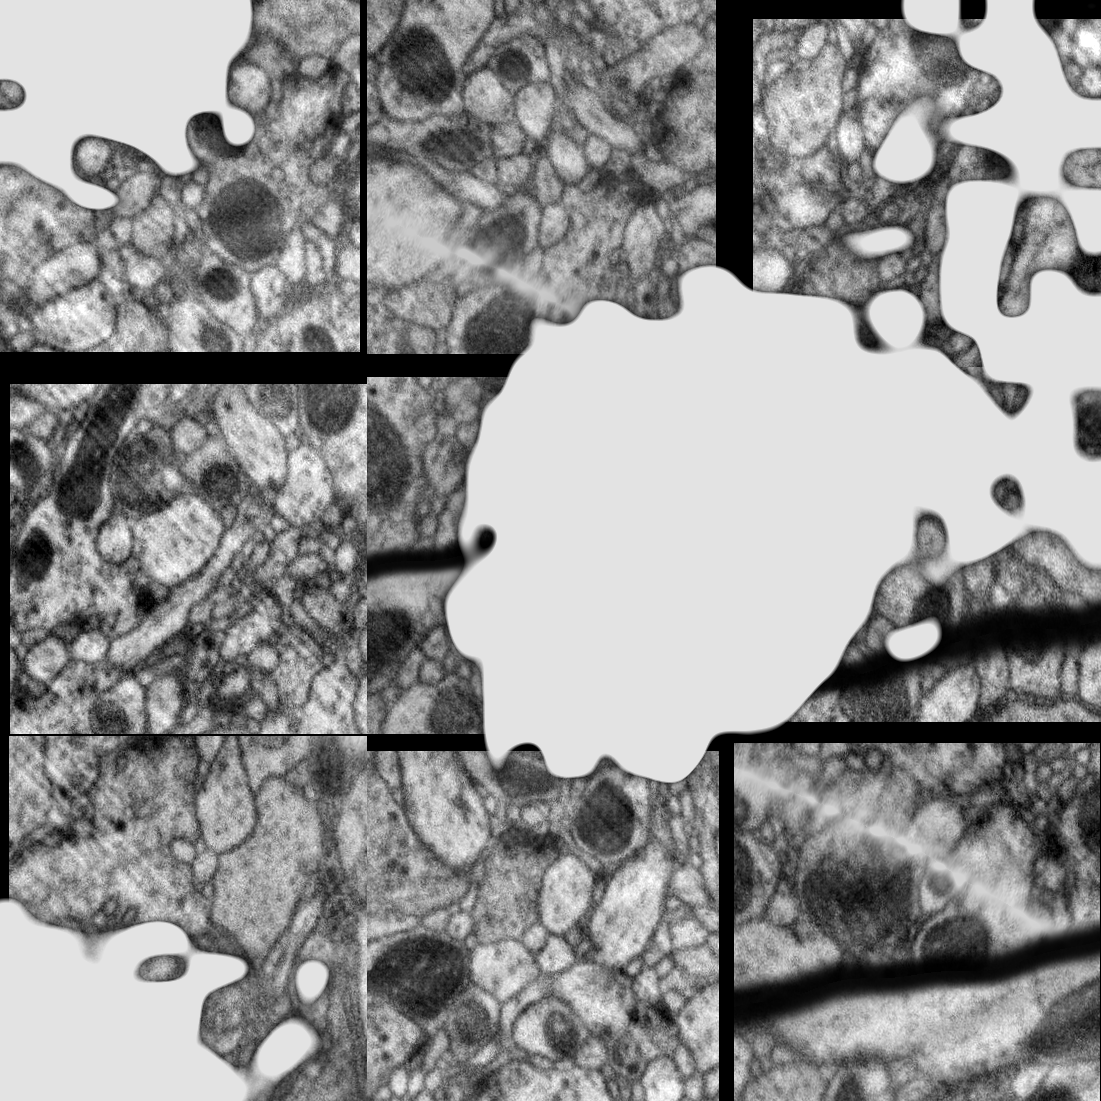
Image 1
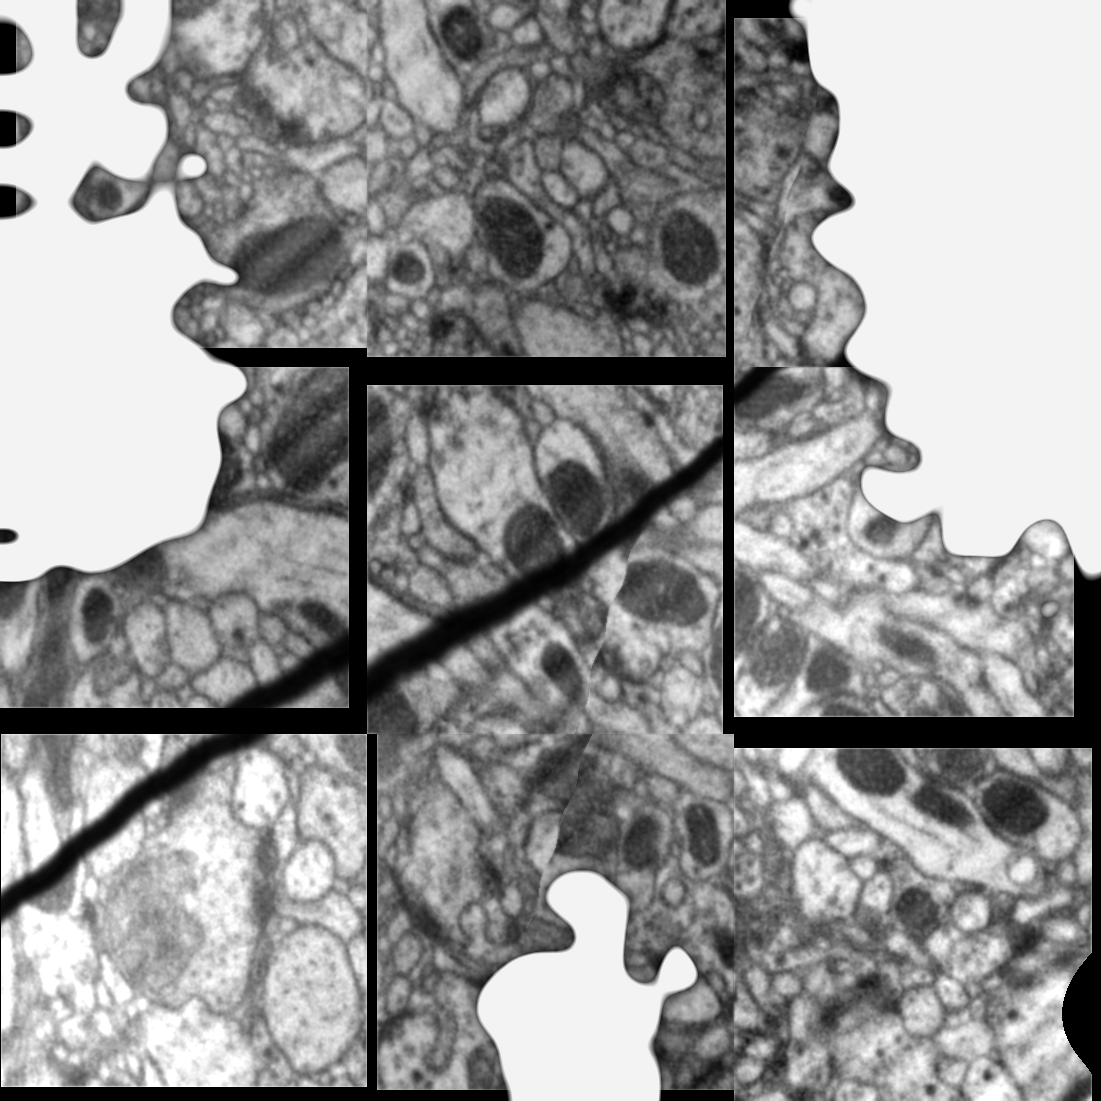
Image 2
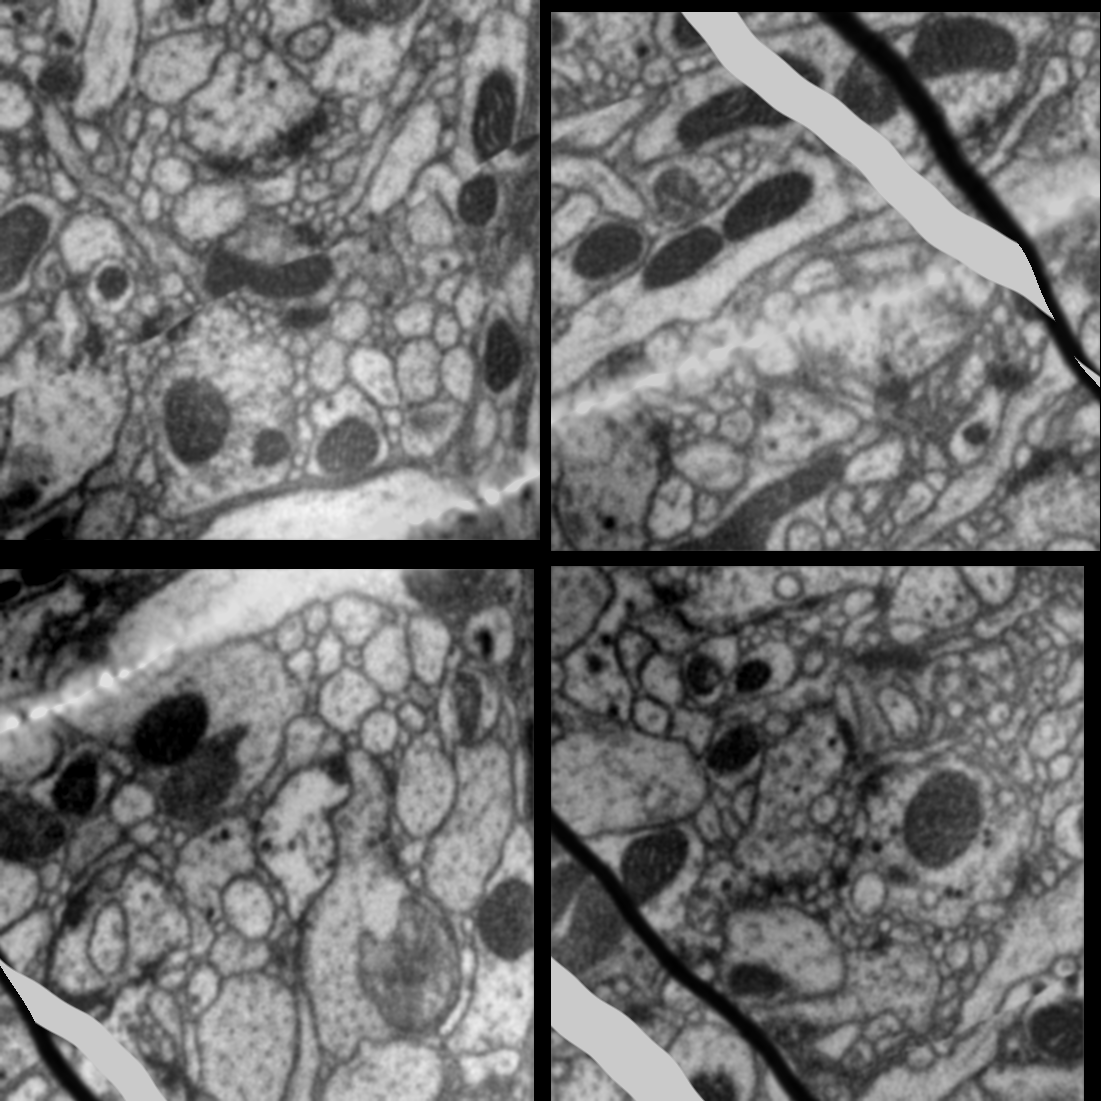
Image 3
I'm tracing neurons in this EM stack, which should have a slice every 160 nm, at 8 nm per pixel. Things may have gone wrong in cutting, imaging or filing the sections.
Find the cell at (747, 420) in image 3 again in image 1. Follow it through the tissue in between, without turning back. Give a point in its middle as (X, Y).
(154, 232)

